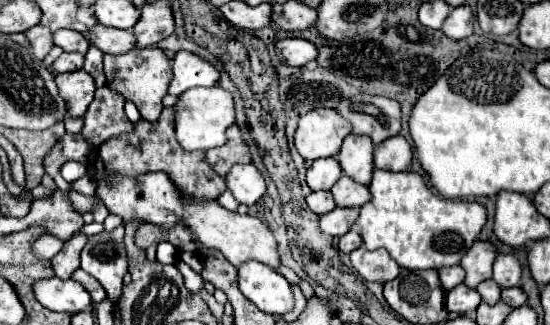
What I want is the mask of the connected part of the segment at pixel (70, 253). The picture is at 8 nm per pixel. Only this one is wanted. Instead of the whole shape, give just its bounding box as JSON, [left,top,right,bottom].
[52,232,86,280]

